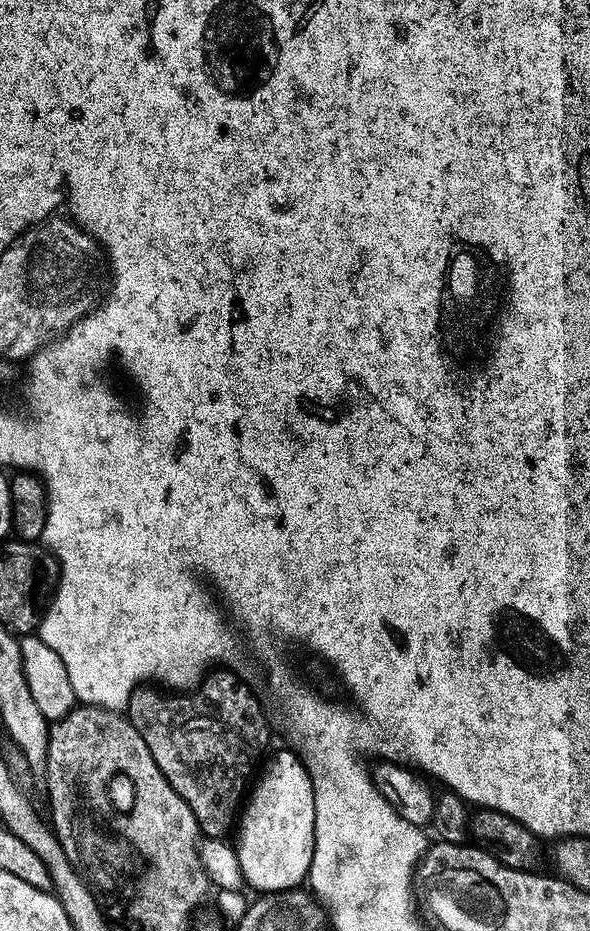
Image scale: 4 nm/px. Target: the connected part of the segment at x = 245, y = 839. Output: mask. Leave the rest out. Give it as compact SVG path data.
M276 752L267 757L268 765L260 777L255 777L242 815L238 820L240 837L234 840L236 857L240 863L240 873L244 875L247 887L257 888L257 893L286 892L289 888L299 888L307 881L310 862L314 858L314 786L309 765L299 755L292 752Z

